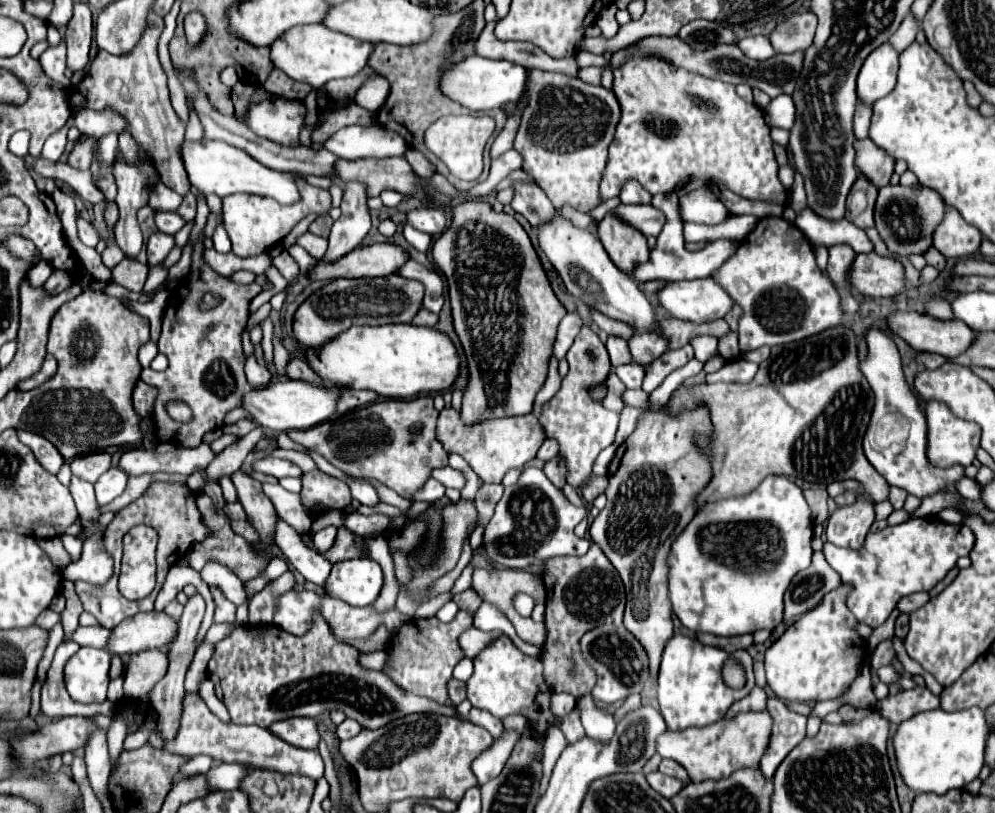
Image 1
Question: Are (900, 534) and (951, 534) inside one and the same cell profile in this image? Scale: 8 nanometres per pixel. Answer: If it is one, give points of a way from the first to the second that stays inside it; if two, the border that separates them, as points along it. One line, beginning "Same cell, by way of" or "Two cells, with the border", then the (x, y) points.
Same cell, by way of (945, 540)

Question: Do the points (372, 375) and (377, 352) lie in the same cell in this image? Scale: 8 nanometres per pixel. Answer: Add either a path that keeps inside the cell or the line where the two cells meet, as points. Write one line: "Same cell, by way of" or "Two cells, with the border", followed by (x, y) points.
Same cell, by way of (376, 363)

